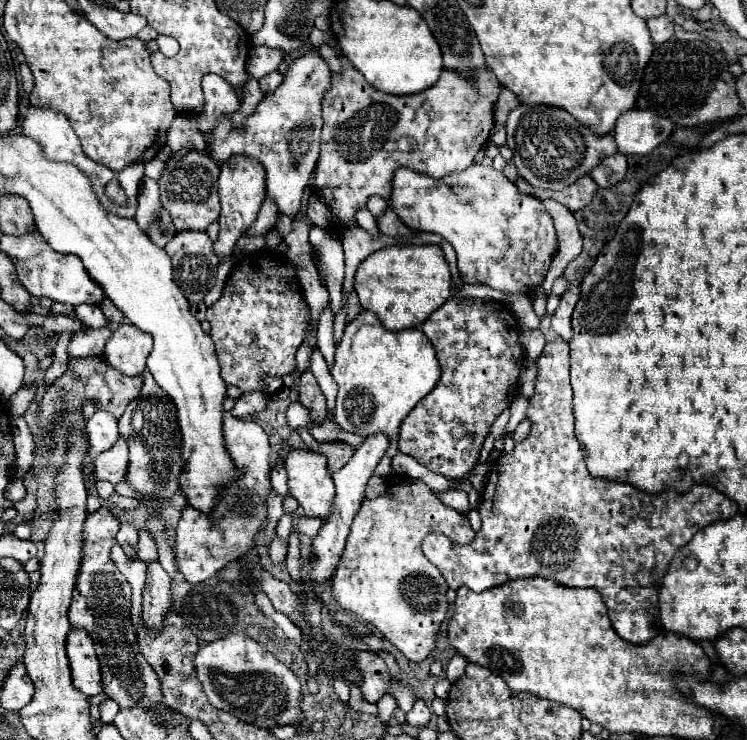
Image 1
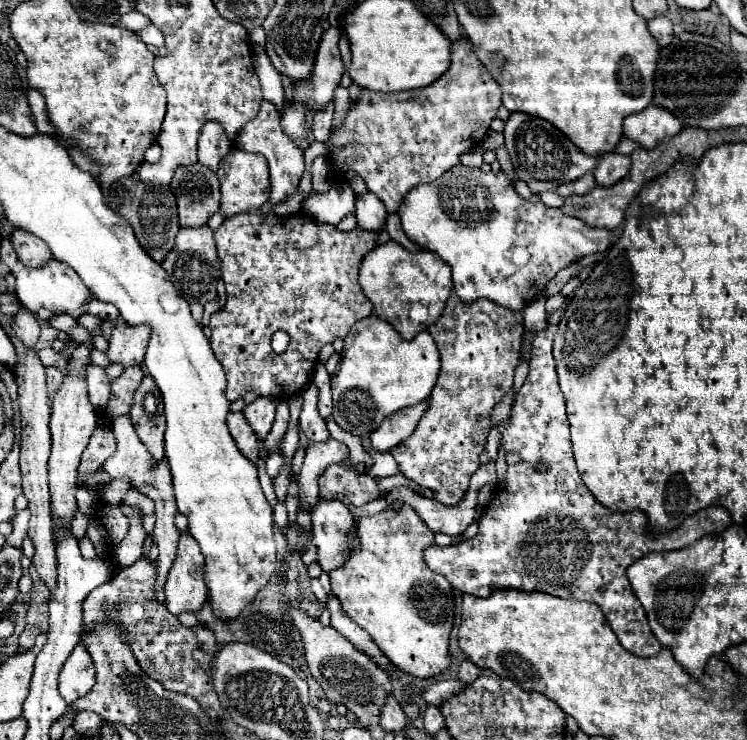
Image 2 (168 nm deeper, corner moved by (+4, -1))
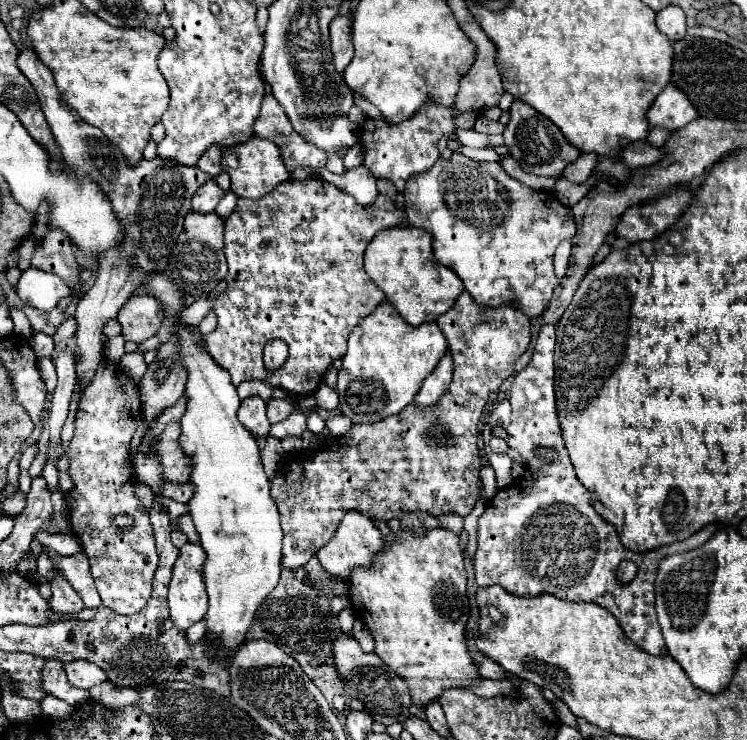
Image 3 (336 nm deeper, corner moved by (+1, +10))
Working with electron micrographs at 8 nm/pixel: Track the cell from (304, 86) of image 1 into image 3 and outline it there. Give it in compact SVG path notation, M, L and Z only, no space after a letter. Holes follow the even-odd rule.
M336 16L330 24L330 44L334 66L342 74L352 60L352 22L348 16Z

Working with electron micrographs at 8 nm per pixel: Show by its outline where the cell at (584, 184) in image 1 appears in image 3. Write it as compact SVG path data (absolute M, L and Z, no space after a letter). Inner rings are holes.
M582 154L576 162L572 162L570 166L566 166L566 170L562 172L562 176L574 184L582 184L586 182L594 168L596 168L596 162L598 162L598 156L596 154Z

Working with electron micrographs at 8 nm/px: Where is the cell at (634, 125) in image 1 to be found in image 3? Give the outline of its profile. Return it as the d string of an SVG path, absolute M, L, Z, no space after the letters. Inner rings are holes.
M668 84L658 94L658 98L654 100L646 116L648 116L650 126L660 126L660 128L674 132L678 128L684 128L690 120L694 120L698 112L694 110L692 102L686 96L682 96L678 88Z

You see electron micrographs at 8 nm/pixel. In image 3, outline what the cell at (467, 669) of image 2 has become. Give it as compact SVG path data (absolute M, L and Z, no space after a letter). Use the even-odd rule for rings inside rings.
M484 658L480 664L478 664L478 672L482 678L490 678L490 680L502 680L506 678L506 672L490 658Z

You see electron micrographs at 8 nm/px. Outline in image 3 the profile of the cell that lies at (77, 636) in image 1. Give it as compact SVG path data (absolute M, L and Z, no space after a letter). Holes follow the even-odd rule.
M88 660L66 662L64 670L68 676L68 682L76 688L92 688L96 684L102 684L102 680L106 680L106 674L102 672L102 668L98 668Z

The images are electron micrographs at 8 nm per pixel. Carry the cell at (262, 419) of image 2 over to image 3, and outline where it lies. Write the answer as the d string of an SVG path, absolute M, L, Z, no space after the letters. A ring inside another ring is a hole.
M270 398L266 402L266 414L268 414L268 420L274 424L274 422L280 422L284 418L288 418L292 414L292 408L294 404L290 404L288 398L282 398L282 400L276 400L276 398Z

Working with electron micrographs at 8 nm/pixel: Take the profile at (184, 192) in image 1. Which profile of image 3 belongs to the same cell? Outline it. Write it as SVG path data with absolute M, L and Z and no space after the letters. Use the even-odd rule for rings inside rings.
M208 180L192 196L192 210L194 212L202 212L202 214L214 212L216 204L220 202L222 196L224 196L224 190L214 180Z

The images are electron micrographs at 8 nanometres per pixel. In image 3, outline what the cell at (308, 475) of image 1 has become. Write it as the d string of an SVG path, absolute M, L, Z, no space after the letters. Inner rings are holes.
M350 510L340 520L340 524L338 524L334 536L330 538L330 542L326 546L322 546L322 550L316 552L316 558L320 560L320 564L326 568L326 572L330 576L340 576L342 580L346 580L350 568L354 568L354 566L368 566L372 562L372 556L380 548L382 548L382 534L374 526L374 522L366 514Z

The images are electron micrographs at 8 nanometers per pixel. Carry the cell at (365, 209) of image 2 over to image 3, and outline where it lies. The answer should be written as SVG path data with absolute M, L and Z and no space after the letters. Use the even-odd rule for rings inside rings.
M358 166L354 170L346 170L346 176L336 176L336 174L328 172L326 168L320 168L318 176L322 180L334 184L342 192L350 194L362 206L370 206L378 198L376 178L370 174L370 170L366 166Z

